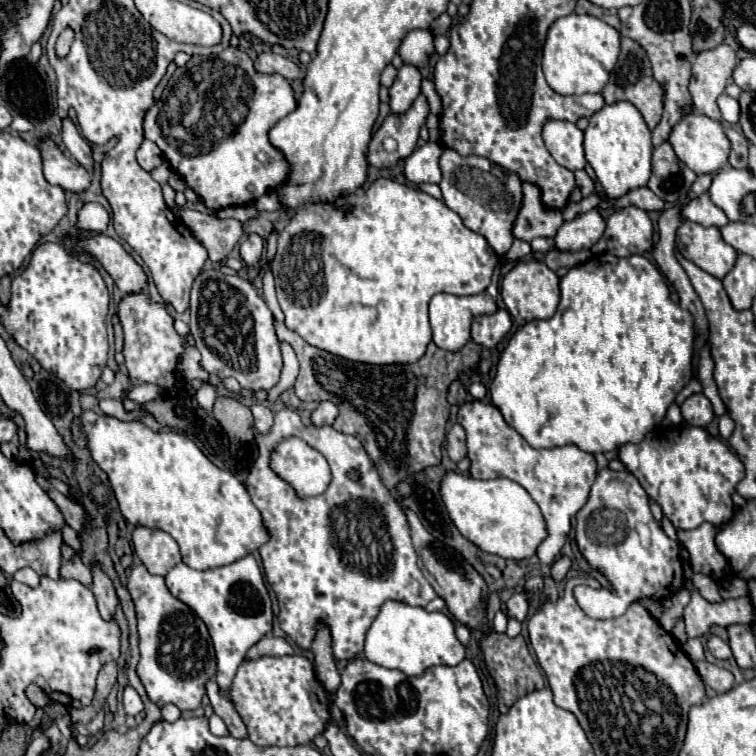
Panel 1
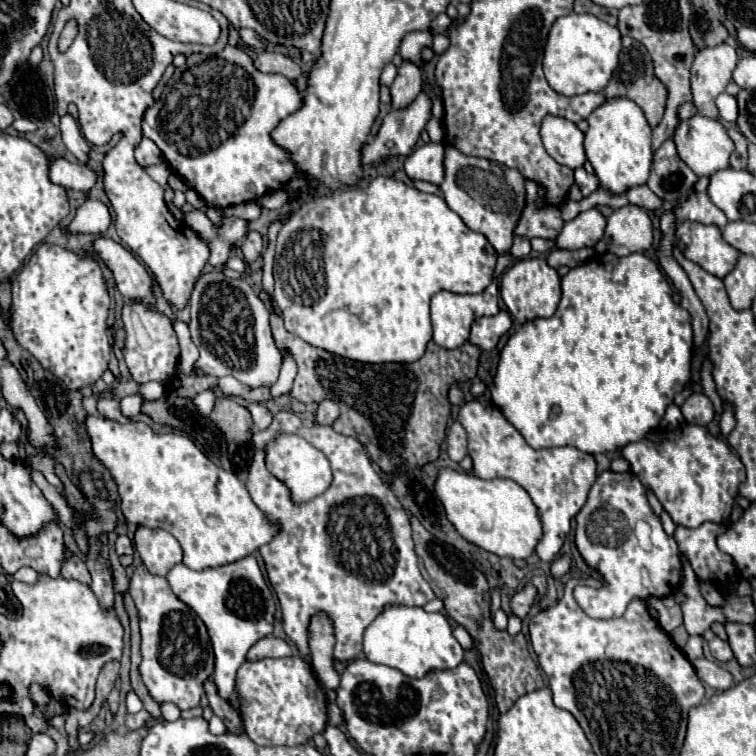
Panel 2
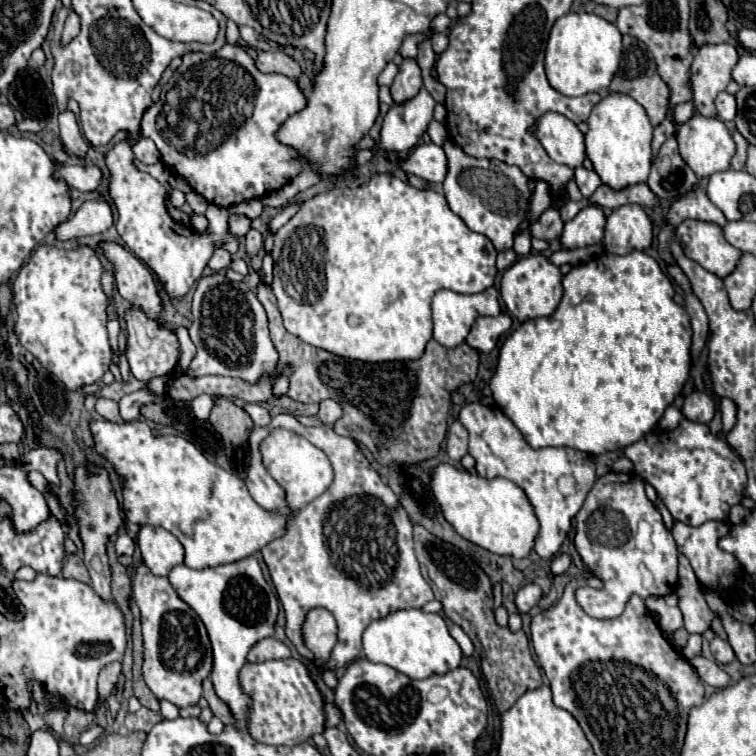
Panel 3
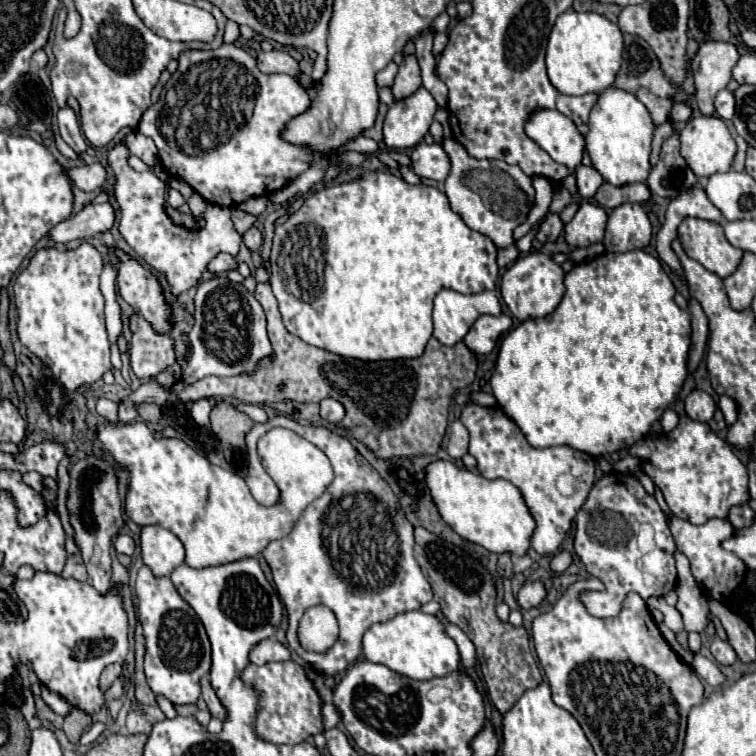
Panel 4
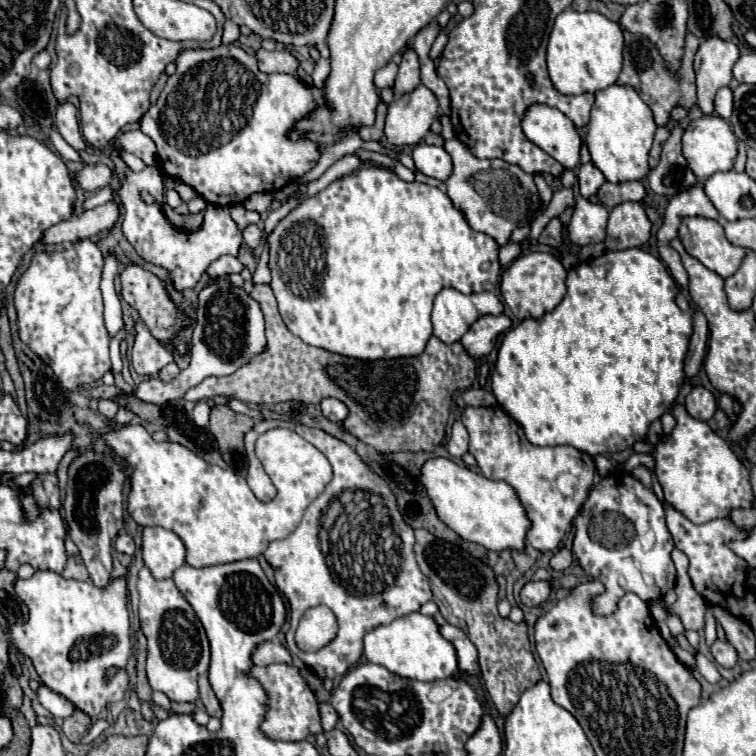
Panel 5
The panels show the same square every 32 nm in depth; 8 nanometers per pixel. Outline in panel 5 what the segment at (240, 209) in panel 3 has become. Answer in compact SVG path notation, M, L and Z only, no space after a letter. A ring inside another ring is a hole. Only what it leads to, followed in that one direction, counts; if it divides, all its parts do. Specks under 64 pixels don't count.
M266 192L266 194L252 194L252 196L244 202L244 206L246 206L248 210L264 212L264 210L268 210L268 208L272 206L272 202L274 202L274 194L272 194L272 192Z

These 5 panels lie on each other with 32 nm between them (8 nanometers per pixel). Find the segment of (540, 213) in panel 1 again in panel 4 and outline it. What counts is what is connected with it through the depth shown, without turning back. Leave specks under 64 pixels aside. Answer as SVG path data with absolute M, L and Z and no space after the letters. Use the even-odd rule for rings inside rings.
M548 214L544 224L540 226L540 232L538 232L536 240L542 242L542 244L544 242L556 242L560 238L560 234L562 234L562 228L564 228L564 224L562 224L560 216L558 214Z

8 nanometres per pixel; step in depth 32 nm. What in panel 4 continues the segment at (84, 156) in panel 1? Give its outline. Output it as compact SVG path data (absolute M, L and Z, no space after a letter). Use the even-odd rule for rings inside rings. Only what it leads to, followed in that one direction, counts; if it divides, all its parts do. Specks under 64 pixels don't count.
M64 106L58 110L58 130L60 130L60 136L64 138L64 142L70 148L74 148L78 154L82 154L86 150L86 140L80 132L76 112L70 106Z

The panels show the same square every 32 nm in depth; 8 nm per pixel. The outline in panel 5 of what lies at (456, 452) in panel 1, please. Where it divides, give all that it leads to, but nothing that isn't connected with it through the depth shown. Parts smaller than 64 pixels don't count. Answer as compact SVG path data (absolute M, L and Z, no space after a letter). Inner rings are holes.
M456 420L452 426L450 440L448 440L448 452L454 458L462 458L468 452L468 430L464 428L464 424L460 420Z

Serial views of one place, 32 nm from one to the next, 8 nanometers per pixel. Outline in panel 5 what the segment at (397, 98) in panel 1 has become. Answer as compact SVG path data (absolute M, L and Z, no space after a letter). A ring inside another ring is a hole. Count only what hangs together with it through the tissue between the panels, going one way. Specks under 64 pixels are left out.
M406 46L404 52L402 52L402 62L400 62L400 70L398 70L396 84L394 84L394 94L412 92L418 84L420 84L418 56L412 50L412 46Z

